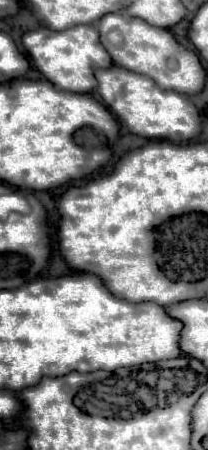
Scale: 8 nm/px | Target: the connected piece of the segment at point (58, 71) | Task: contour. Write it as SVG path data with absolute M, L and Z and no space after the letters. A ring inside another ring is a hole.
M40 20L40 27L23 35L23 47L33 61L33 65L55 85L63 91L77 91L77 93L91 93L97 87L95 69L109 69L113 61L105 47L99 41L99 31L95 25L81 25L71 27L65 31L45 31L45 25Z

